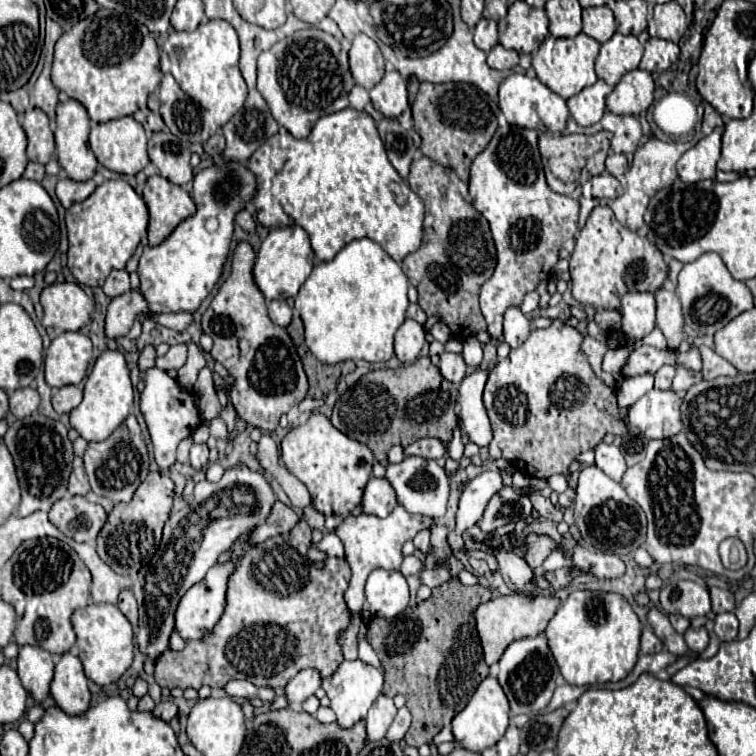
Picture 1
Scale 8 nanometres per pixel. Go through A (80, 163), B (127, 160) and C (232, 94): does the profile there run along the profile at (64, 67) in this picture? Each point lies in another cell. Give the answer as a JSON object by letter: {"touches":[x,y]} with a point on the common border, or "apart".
{"A":{"touches":[82,106]},"B":{"touches":[111,120]},"C":{"touches":[160,69]}}

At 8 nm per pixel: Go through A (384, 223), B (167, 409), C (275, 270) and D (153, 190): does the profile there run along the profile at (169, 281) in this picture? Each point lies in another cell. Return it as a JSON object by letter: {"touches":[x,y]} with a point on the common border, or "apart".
{"A":{"touches":[255,183]},"B":"apart","C":"apart","D":{"touches":[179,222]}}

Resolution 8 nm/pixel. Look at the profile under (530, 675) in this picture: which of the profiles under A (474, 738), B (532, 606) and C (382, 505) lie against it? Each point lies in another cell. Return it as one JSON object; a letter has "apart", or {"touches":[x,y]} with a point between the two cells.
{"A":{"touches":[504,693]},"B":{"touches":[516,640]},"C":"apart"}

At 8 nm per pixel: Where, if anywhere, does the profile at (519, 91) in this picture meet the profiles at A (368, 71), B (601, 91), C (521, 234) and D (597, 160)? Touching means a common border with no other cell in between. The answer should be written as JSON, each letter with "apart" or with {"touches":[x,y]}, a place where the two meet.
{"A":"apart","B":{"touches":[568,108]},"C":{"touches":[523,127]},"D":{"touches":[550,132]}}

